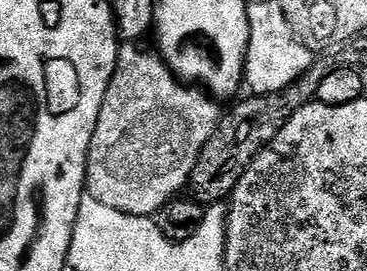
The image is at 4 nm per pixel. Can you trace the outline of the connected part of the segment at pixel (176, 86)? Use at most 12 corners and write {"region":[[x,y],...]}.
{"region":[[120,44],[85,189],[151,217],[184,192],[221,110]]}

